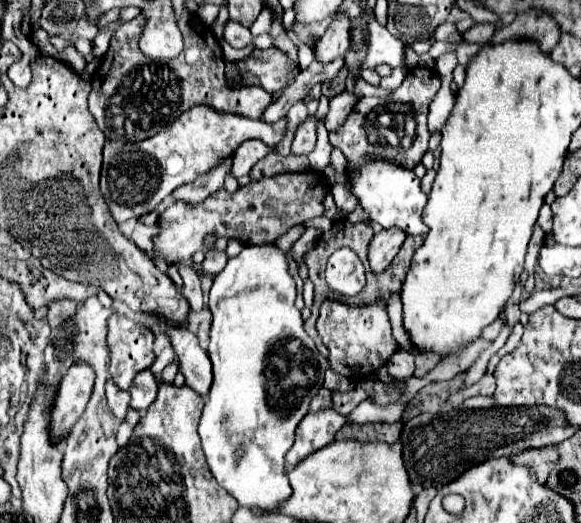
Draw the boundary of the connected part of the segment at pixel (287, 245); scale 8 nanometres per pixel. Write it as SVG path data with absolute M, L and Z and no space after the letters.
M295 225L291 231L287 231L285 235L281 235L277 239L277 247L281 247L285 253L291 249L291 245L305 233L305 225Z

